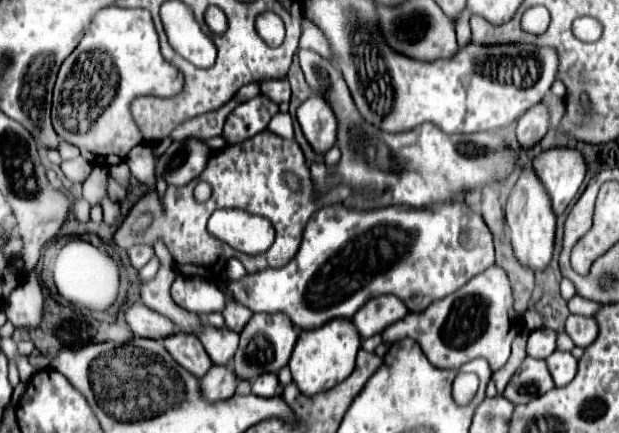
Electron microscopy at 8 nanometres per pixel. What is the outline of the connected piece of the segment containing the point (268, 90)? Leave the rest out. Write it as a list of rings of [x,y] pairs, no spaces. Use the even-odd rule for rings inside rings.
[[[262,80],[260,94],[270,96],[276,104],[290,100],[290,84],[288,80]]]

